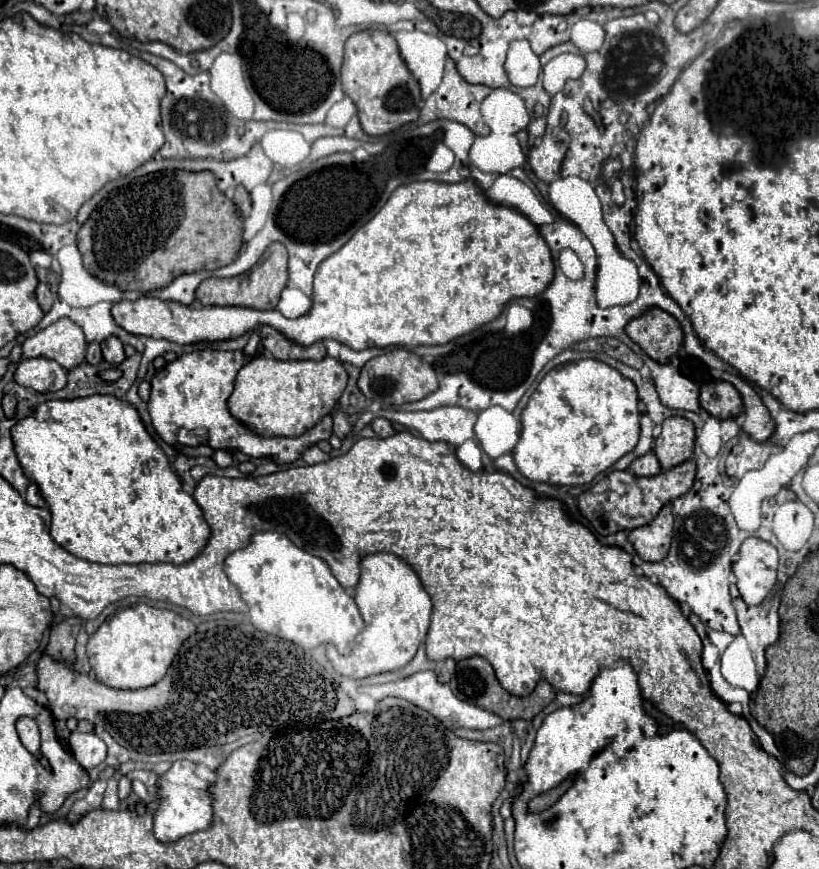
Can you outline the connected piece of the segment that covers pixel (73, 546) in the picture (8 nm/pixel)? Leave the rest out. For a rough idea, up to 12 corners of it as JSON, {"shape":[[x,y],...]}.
{"shape":[[49,400],[13,430],[51,538],[189,562],[201,508],[137,408]]}

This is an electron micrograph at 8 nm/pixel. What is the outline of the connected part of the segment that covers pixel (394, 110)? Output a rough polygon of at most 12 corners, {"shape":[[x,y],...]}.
{"shape":[[389,32],[345,42],[345,94],[371,136],[419,118],[419,82]]}

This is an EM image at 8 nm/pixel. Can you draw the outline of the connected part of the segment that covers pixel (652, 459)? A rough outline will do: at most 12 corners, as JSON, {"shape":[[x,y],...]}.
{"shape":[[645,454],[631,464],[637,476],[657,476],[661,472],[655,454]]}

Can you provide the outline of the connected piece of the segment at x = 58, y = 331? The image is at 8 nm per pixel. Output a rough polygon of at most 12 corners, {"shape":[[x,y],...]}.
{"shape":[[61,318],[23,342],[23,358],[65,370],[85,362],[87,340]]}

